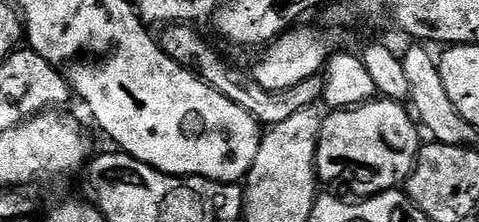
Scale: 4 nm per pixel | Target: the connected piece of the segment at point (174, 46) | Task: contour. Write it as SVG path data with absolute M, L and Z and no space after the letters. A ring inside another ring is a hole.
M171 24L162 35L158 35L159 47L169 55L177 64L192 70L199 79L221 92L221 96L229 96L233 104L245 108L253 120L259 122L260 127L270 128L291 119L295 113L318 107L323 100L325 92L325 77L322 73L309 76L309 80L301 80L292 86L284 86L281 90L266 90L257 84L257 80L250 73L230 66L221 55L203 39L202 29L191 24Z

